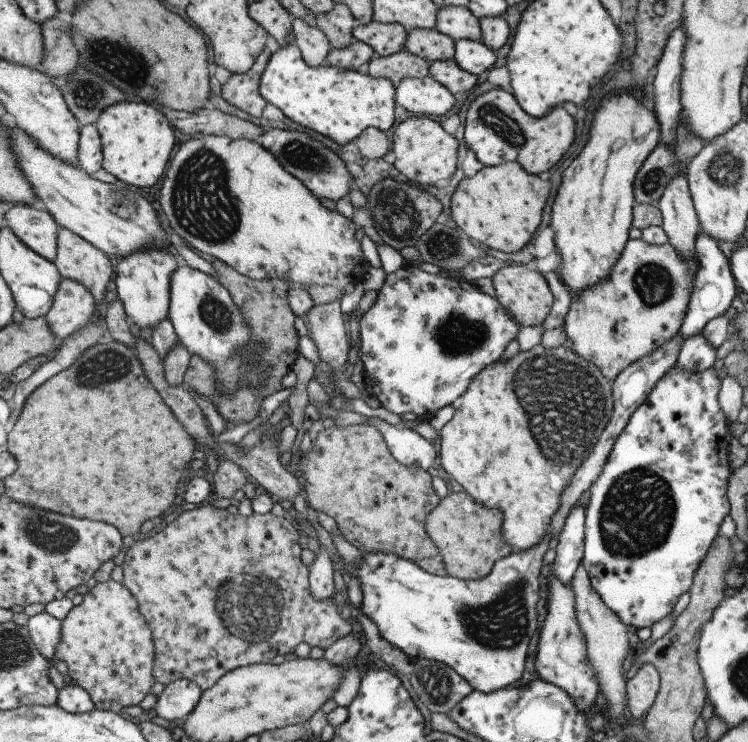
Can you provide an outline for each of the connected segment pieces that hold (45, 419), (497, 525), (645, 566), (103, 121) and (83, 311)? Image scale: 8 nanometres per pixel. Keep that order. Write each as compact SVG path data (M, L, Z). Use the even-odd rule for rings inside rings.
M116 340L104 344L96 343L88 348L86 352L83 352L68 370L64 370L62 374L50 378L48 382L44 382L38 390L34 390L28 396L26 404L22 407L18 422L13 424L7 434L6 448L12 453L12 456L16 456L18 468L16 472L4 479L5 493L13 501L34 505L44 510L108 522L108 524L115 526L123 537L128 536L128 534L136 534L139 532L143 522L151 519L158 521L170 511L170 506L174 506L180 479L187 475L190 462L194 460L197 445L195 438L177 418L172 418L173 412L170 412L170 410L171 408L164 404L160 394L154 390L154 386L146 378L140 359L132 346L122 344Z
M466 491L447 494L424 522L427 536L438 547L447 574L462 580L481 579L490 574L492 567L514 550L503 537L502 510L485 508Z
M678 365L670 368L662 379L658 380L652 390L645 396L644 402L632 413L626 428L614 441L608 460L603 466L602 472L596 482L589 488L591 497L589 505L585 510L585 547L582 563L585 564L586 572L589 574L590 582L602 602L611 610L613 614L623 621L627 626L636 628L651 628L654 622L662 620L674 610L678 598L690 590L696 571L700 562L706 556L710 545L714 542L718 529L723 518L730 512L730 501L727 495L728 479L732 468L729 463L728 449L731 441L729 424L720 407L718 394L720 394L720 378L714 367L703 371L689 371L680 368Z
M136 99L111 104L97 116L94 126L98 129L103 146L103 168L115 176L120 184L130 184L136 188L152 188L163 178L162 175L176 144L176 134L169 118L156 105Z
M62 278L45 317L60 344L80 330L92 318L94 310L95 298L86 286L80 281Z

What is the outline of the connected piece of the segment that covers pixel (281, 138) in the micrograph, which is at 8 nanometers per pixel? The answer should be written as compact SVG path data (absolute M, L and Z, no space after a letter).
M274 128L266 131L257 141L278 159L286 172L302 181L304 186L319 200L328 198L337 202L348 198L348 192L355 188L352 173L347 169L348 165L343 162L342 158L304 129L295 131Z

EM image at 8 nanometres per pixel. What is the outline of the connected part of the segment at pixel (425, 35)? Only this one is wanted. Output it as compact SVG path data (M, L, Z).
M414 29L407 33L405 49L425 58L429 64L454 58L455 41L438 29Z

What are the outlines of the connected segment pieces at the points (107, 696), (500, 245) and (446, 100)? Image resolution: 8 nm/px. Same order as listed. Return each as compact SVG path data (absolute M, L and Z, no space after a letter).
M108 579L96 583L83 596L82 603L75 606L62 621L62 634L55 650L54 659L66 662L70 680L88 691L94 706L105 711L121 713L123 708L138 705L156 682L152 671L155 648L151 628L139 611L136 597L123 584Z
M505 162L496 166L484 165L472 177L464 177L451 196L452 223L466 232L476 244L486 244L500 252L516 252L526 246L542 222L542 209L550 196L550 181L526 172L518 163Z
M432 75L424 78L403 78L395 87L395 102L416 115L443 116L454 106L456 98L443 84L440 84Z

